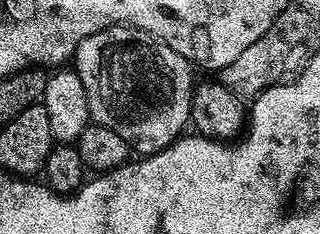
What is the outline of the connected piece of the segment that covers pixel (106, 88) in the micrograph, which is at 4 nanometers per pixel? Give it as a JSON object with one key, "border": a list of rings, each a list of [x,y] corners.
{"border":[[[111,25],[108,29],[82,39],[74,54],[74,68],[82,79],[82,87],[86,87],[91,120],[102,127],[110,127],[110,131],[117,135],[122,135],[129,150],[136,152],[137,149],[137,154],[140,155],[157,153],[185,132],[190,121],[194,69],[186,58],[178,55],[178,51],[174,51],[157,37],[151,37],[146,31],[132,25]]]}

